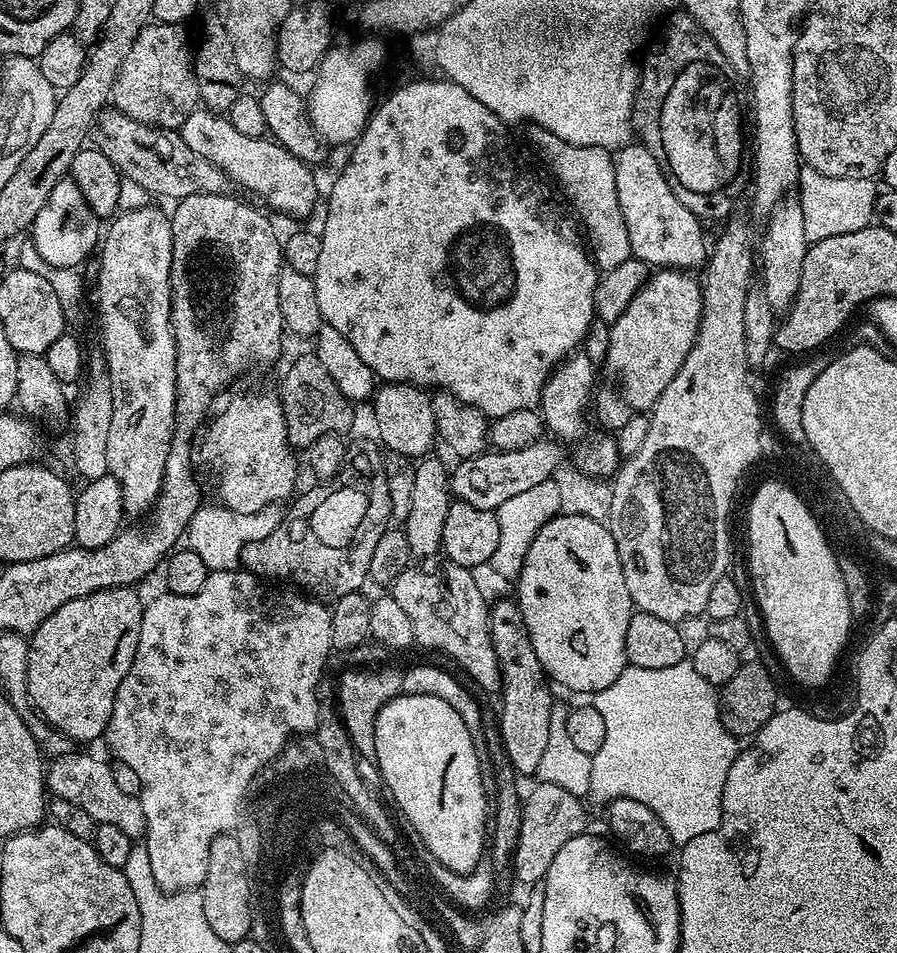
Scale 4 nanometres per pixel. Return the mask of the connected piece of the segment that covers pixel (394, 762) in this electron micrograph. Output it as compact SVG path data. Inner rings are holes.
M426 694L399 696L378 710L374 726L375 767L380 767L381 778L392 791L392 800L408 819L413 833L428 840L428 848L434 849L444 864L453 863L457 871L467 870L475 861L476 851L486 850L480 837L490 828L490 800L488 804L476 745L477 741L472 738L458 711L441 698L427 697Z

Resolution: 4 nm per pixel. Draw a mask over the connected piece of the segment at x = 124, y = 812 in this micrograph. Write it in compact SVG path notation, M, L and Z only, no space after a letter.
M61 755L47 765L47 791L53 797L61 796L66 798L66 802L74 802L74 806L82 806L82 810L86 810L86 814L90 814L90 818L94 818L97 824L118 826L122 834L133 838L143 837L146 814L142 814L139 796L122 794L122 789L114 782L112 766L107 759L95 760L92 756L74 755Z

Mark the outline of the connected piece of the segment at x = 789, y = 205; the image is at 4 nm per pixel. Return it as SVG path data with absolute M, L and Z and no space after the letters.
M789 194L772 209L767 217L768 229L764 232L764 241L759 241L758 252L764 258L764 284L762 290L776 314L787 313L798 294L802 282L802 262L808 253L809 242L803 230L802 206L795 195Z

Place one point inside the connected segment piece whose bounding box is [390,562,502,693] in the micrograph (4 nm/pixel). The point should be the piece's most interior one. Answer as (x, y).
(447, 608)

